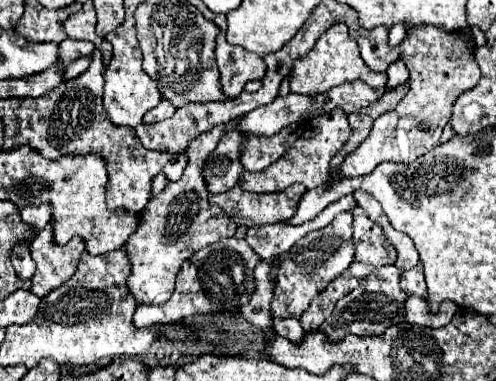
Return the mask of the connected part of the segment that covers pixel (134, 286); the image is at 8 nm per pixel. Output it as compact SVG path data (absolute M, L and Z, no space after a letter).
M219 125L193 139L185 151L189 155L189 163L183 177L179 181L171 181L141 211L139 227L127 241L127 257L131 263L127 289L141 305L165 303L173 295L175 277L181 269L181 263L187 261L199 249L217 243L219 239L233 237L237 231L237 225L231 223L231 219L219 207L209 205L207 187L201 177L205 159L217 147L217 141L223 137L223 133L225 133L225 125Z

